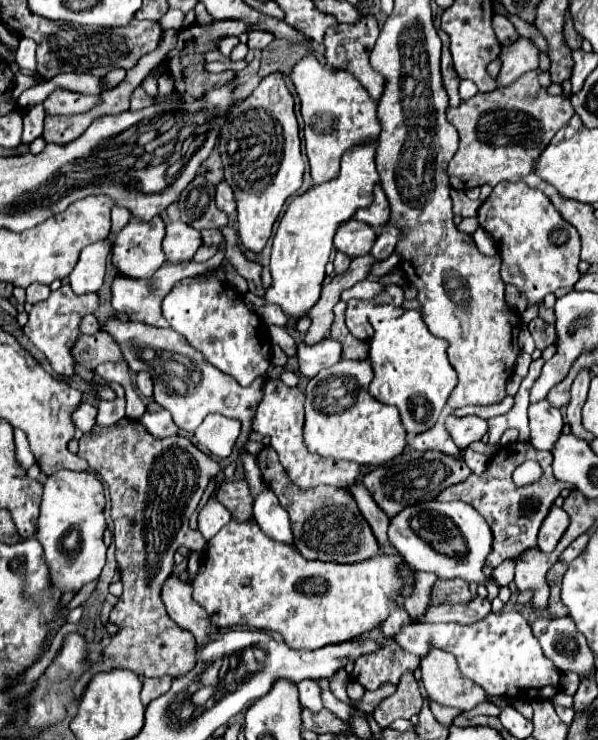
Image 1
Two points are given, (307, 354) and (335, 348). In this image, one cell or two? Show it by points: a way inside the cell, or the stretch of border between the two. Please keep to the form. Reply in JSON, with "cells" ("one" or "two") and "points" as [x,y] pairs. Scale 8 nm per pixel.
{"cells":"one","points":[[321,352]]}

